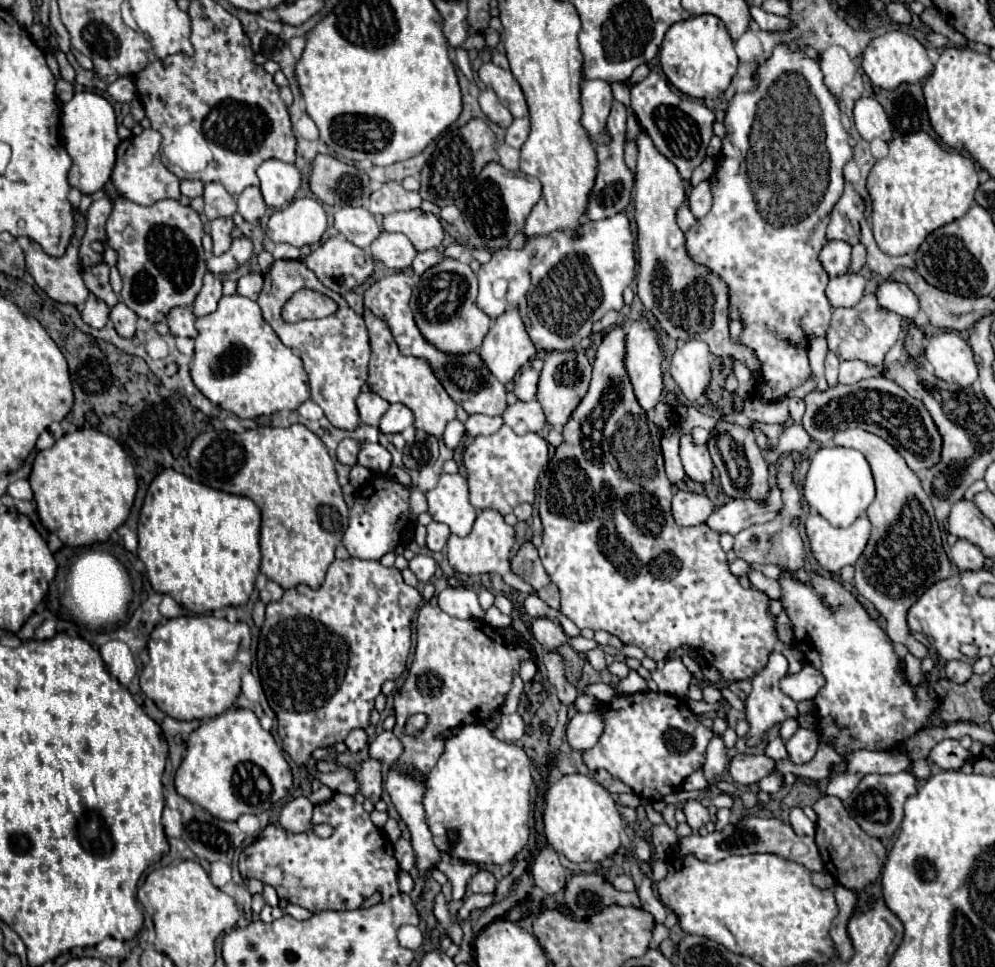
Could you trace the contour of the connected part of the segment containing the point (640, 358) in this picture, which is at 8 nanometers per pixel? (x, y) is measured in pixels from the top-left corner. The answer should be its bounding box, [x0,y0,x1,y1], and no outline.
[626,321,662,411]

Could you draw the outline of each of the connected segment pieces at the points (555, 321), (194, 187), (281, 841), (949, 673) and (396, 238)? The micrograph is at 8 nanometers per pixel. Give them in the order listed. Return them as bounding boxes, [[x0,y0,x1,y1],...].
[[478,213,634,351],[180,181,204,199],[238,793,398,913],[946,661,972,683],[370,231,418,271]]

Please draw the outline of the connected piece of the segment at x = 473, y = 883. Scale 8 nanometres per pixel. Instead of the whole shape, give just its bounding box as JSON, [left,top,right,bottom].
[470,871,496,893]

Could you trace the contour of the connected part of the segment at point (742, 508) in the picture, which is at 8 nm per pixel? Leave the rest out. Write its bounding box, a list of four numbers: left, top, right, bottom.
[706,487,782,535]

